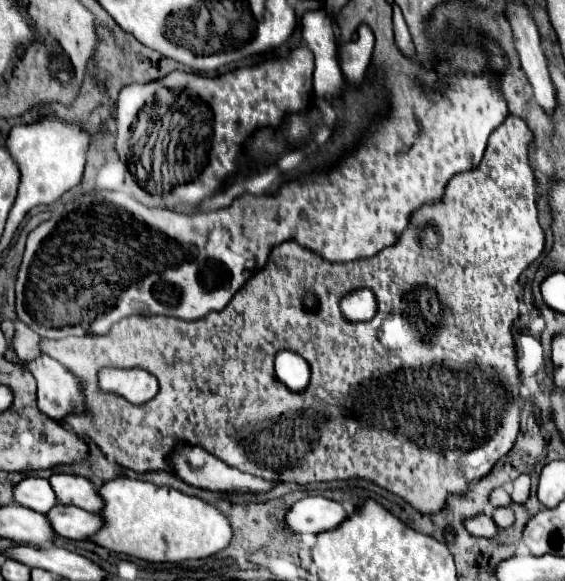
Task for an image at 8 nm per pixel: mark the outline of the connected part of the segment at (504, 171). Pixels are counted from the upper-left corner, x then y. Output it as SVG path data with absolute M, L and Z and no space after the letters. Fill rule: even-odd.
M507 115L507 119L491 133L481 163L467 173L455 175L445 187L445 197L439 203L433 203L429 207L421 207L419 211L415 211L415 215L411 217L411 227L399 237L399 241L391 247L385 247L383 251L379 251L373 257L367 257L367 259L361 259L361 261L351 261L351 263L331 263L331 261L323 259L321 255L317 255L315 251L311 251L307 247L301 247L295 241L287 241L287 243L277 245L271 251L271 261L267 261L267 265L259 273L255 273L241 287L241 291L237 291L237 295L231 299L231 303L223 311L213 311L213 313L205 315L203 319L183 321L183 319L177 319L177 317L131 315L131 317L125 317L125 319L117 321L109 329L109 333L105 333L105 335L65 337L65 339L59 339L59 341L41 339L39 341L41 353L55 355L55 359L63 367L71 367L71 373L79 379L79 385L81 385L81 391L83 391L83 403L85 403L83 415L81 413L69 413L69 415L65 415L61 425L67 427L69 431L81 435L81 437L89 437L105 453L105 457L113 459L121 467L131 469L135 473L153 471L153 469L171 471L169 463L167 463L167 457L169 457L173 445L177 441L187 441L191 445L201 445L203 449L215 453L215 457L223 459L227 465L231 465L231 467L235 467L243 473L257 475L257 477L267 479L267 481L295 481L295 483L305 485L305 483L315 483L315 481L363 477L363 479L375 481L377 485L385 487L391 493L397 493L399 497L403 497L407 503L411 503L421 513L439 511L449 493L457 493L457 495L465 493L467 485L473 483L473 481L479 481L481 475L489 473L493 463L497 463L497 459L501 455L505 455L513 445L513 433L497 433L497 429L493 433L489 431L489 423L485 421L489 417L489 411L483 409L481 405L477 405L477 399L473 395L473 389L475 389L473 385L475 383L465 381L465 371L471 369L471 371L479 371L479 373L485 373L485 375L499 375L501 373L503 377L511 379L511 383L519 381L517 379L517 367L515 367L513 335L511 335L511 323L519 317L519 301L517 301L517 295L513 291L513 283L519 279L523 269L541 255L541 251L545 247L545 235L543 235L543 229L537 221L535 179L533 179L533 171L531 171L529 161L527 161L527 145L531 141L533 141L533 135L531 135L527 123L519 117L515 117L515 115ZM427 223L437 225L439 243L437 243L435 249L427 249L427 247L419 245L419 233L423 231L423 227ZM355 287L371 287L375 291L377 299L379 299L379 311L371 321L351 323L351 321L343 319L343 315L339 311L341 295L345 295L347 291L351 291ZM305 289L315 293L317 299L319 299L319 309L315 313L307 313L301 305L301 295L305 293ZM279 349L291 349L291 351L299 353L301 357L305 357L307 363L311 365L311 383L305 391L301 391L301 393L289 391L283 383L277 381L275 371L273 371L273 359L275 359L275 353ZM105 365L121 367L121 369L131 369L131 367L147 369L149 373L153 373L159 379L159 393L143 405L133 405L127 399L123 399L121 395L99 393L97 391L97 371Z

